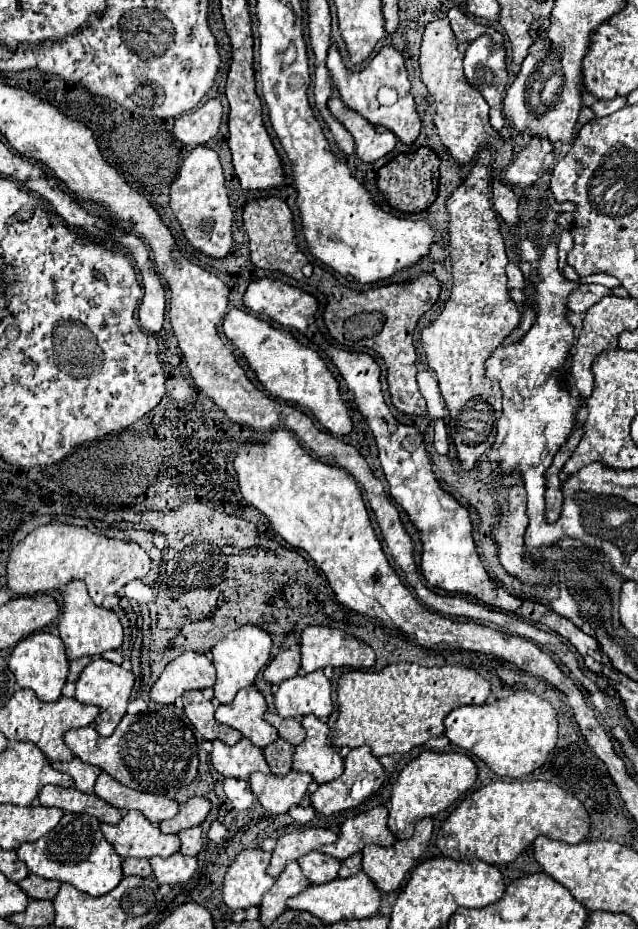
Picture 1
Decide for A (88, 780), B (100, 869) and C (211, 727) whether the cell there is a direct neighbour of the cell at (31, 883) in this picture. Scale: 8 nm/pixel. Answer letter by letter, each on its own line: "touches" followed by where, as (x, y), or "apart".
A: apart
B: touches (45, 877)
C: apart

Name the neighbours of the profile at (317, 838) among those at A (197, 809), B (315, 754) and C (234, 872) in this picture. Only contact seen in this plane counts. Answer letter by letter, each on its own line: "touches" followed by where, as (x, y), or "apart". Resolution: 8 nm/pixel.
A: apart
B: apart
C: touches (268, 867)

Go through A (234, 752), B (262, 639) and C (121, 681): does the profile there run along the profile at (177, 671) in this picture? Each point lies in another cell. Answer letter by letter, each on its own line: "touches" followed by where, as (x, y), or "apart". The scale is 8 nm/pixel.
A: apart
B: touches (215, 673)
C: apart

